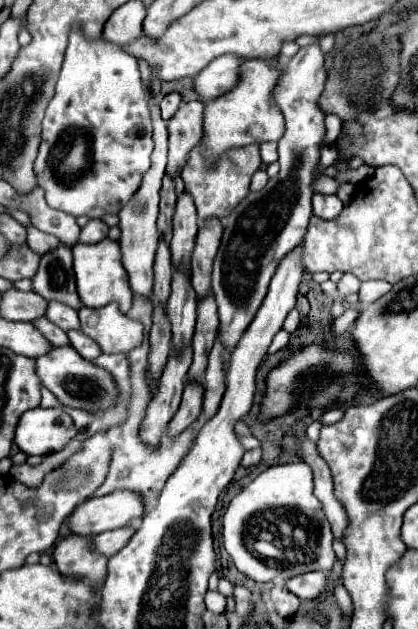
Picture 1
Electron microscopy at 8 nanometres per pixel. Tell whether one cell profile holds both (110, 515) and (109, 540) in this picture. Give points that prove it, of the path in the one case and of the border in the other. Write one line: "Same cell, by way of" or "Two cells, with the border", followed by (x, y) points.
Two cells, with the border (93, 536), (99, 535), (100, 533), (104, 533), (104, 531), (111, 531), (114, 529), (119, 529), (120, 527), (125, 527), (129, 524), (134, 524)

